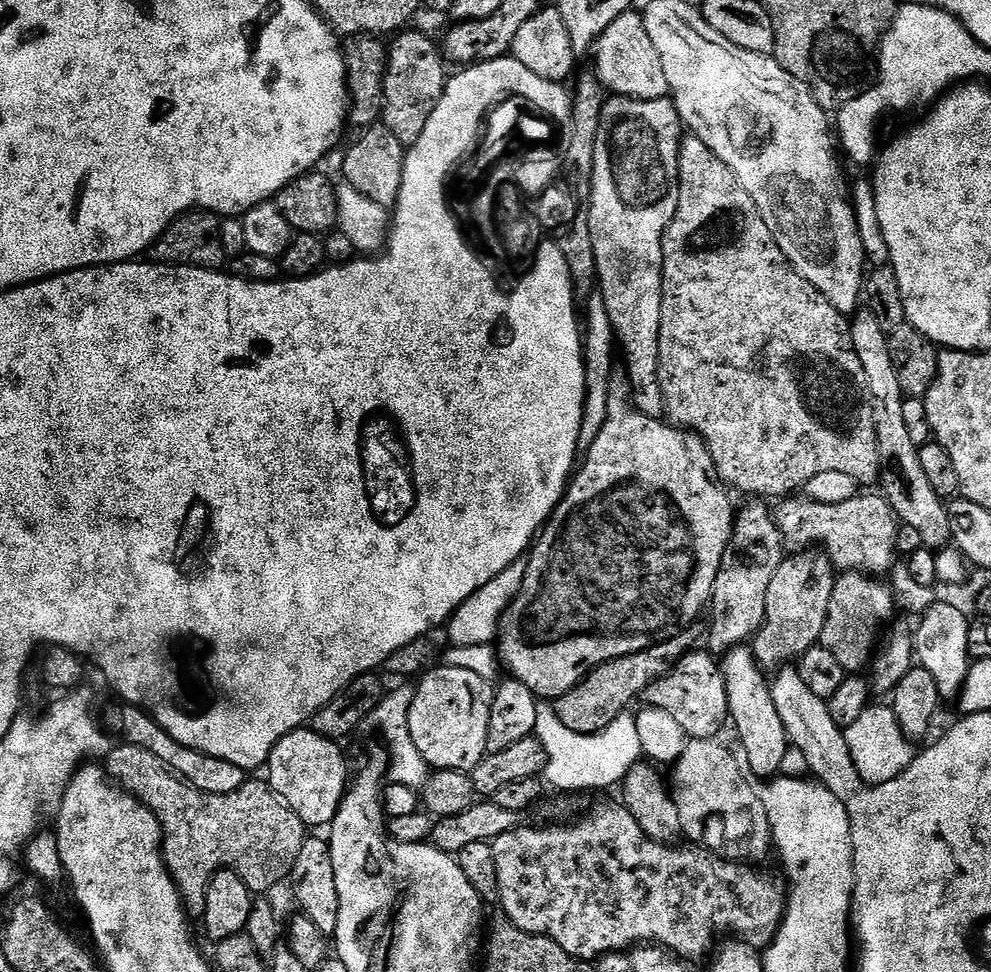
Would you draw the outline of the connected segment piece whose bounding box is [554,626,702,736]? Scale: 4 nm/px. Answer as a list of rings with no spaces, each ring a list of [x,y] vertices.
[[[693,626],[686,632],[679,632],[674,638],[663,640],[660,644],[650,646],[638,654],[626,654],[617,660],[606,662],[598,666],[590,673],[585,680],[574,690],[562,694],[554,701],[554,715],[566,730],[574,730],[578,734],[594,734],[606,730],[614,718],[618,718],[623,712],[629,711],[635,700],[639,701],[658,678],[670,674],[682,658],[686,658],[688,652],[697,651],[699,642],[702,640],[699,627]]]

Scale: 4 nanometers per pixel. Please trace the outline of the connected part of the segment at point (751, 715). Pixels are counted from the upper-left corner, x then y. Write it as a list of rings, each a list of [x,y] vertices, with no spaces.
[[[745,645],[732,648],[724,653],[722,667],[724,669],[724,681],[726,682],[726,694],[728,695],[728,715],[732,726],[736,728],[739,745],[746,750],[749,773],[753,777],[760,777],[758,778],[760,780],[771,779],[779,773],[784,755],[790,745],[785,727],[782,724],[782,718],[779,717],[774,707],[774,700],[767,679],[764,680],[762,676],[764,675],[763,671],[757,663],[755,656],[751,649]]]

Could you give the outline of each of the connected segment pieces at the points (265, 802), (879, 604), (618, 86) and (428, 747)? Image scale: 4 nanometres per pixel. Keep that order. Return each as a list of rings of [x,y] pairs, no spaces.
[[[127,742],[121,745],[121,748],[120,745],[113,747],[106,758],[107,775],[125,792],[137,796],[158,818],[160,829],[164,831],[164,861],[180,888],[185,909],[193,917],[203,917],[208,887],[218,872],[237,872],[254,894],[271,893],[271,888],[278,887],[283,880],[285,883],[291,877],[294,862],[298,862],[298,854],[306,839],[306,826],[302,818],[298,818],[298,814],[294,814],[288,803],[263,779],[249,779],[248,783],[234,790],[234,794],[206,794],[180,779],[160,759],[154,758],[150,750]]]
[[[867,574],[841,575],[834,586],[834,594],[830,594],[830,610],[826,614],[826,626],[822,626],[819,647],[830,650],[845,673],[863,673],[871,665],[882,629],[896,611],[891,587],[883,579]]]
[[[629,10],[622,13],[598,37],[594,45],[596,65],[594,71],[601,84],[609,93],[629,96],[635,100],[662,100],[669,95],[666,70],[662,68],[662,58],[646,32],[643,15]]]
[[[447,666],[432,668],[419,677],[417,684],[420,685],[415,685],[416,697],[410,706],[410,718],[408,719],[410,738],[414,738],[414,746],[418,746],[422,758],[426,758],[429,769],[471,773],[472,769],[478,766],[478,762],[482,762],[489,753],[486,746],[486,730],[490,730],[493,685],[487,680],[478,678],[478,674],[470,670]]]

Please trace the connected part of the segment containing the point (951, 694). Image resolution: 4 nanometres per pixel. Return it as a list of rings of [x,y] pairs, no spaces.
[[[937,600],[919,619],[920,626],[915,629],[916,657],[919,665],[929,670],[938,685],[941,699],[955,699],[964,685],[970,667],[969,626],[971,621],[956,606]]]

